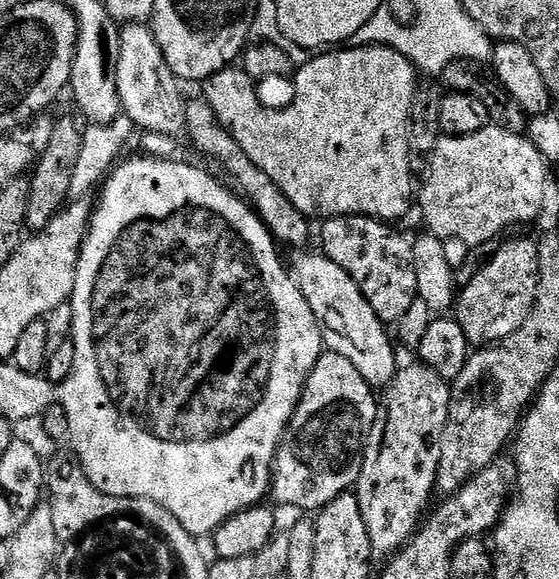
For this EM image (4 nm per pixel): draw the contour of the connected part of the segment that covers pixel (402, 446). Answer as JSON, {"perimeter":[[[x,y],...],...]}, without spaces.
{"perimeter":[[[402,365],[384,391],[386,394],[385,398],[383,394],[383,405],[378,409],[377,420],[369,432],[355,487],[359,512],[362,513],[367,535],[370,536],[370,548],[372,553],[378,559],[383,558],[382,560],[395,555],[413,537],[426,513],[425,505],[428,504],[429,497],[434,497],[441,437],[447,424],[447,412],[451,408],[450,383],[430,366],[416,365]]]}

